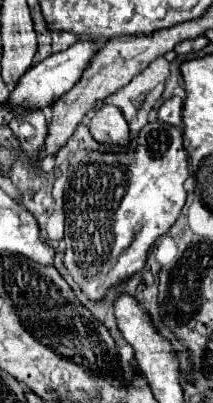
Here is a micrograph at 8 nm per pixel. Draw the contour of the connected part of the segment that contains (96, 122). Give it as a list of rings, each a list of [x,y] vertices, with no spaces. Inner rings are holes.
[[[101,106],[89,122],[93,138],[103,146],[121,146],[129,144],[129,124],[123,118],[117,106]]]

